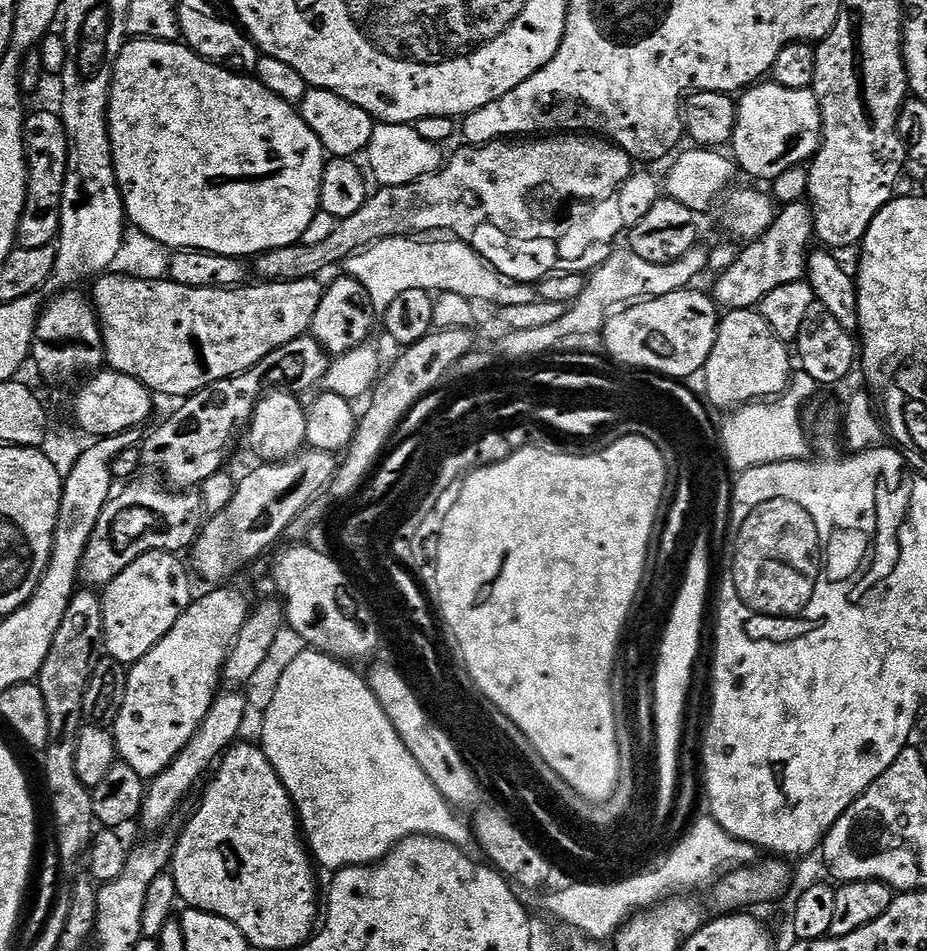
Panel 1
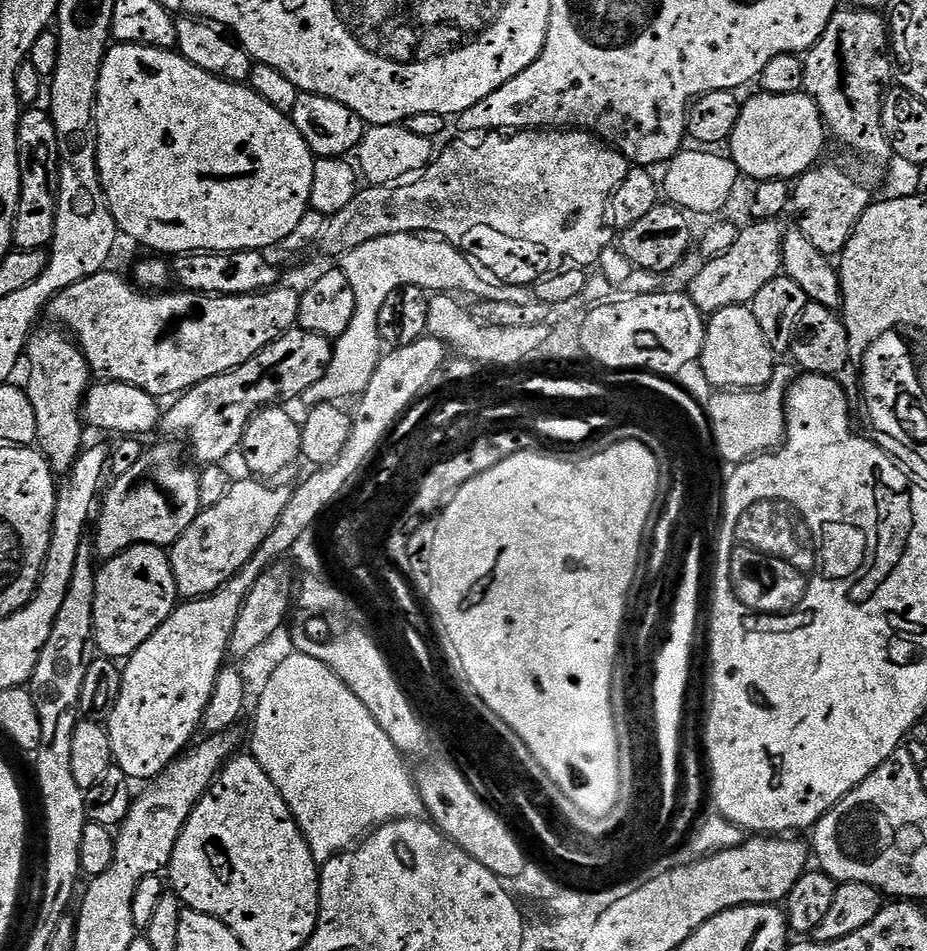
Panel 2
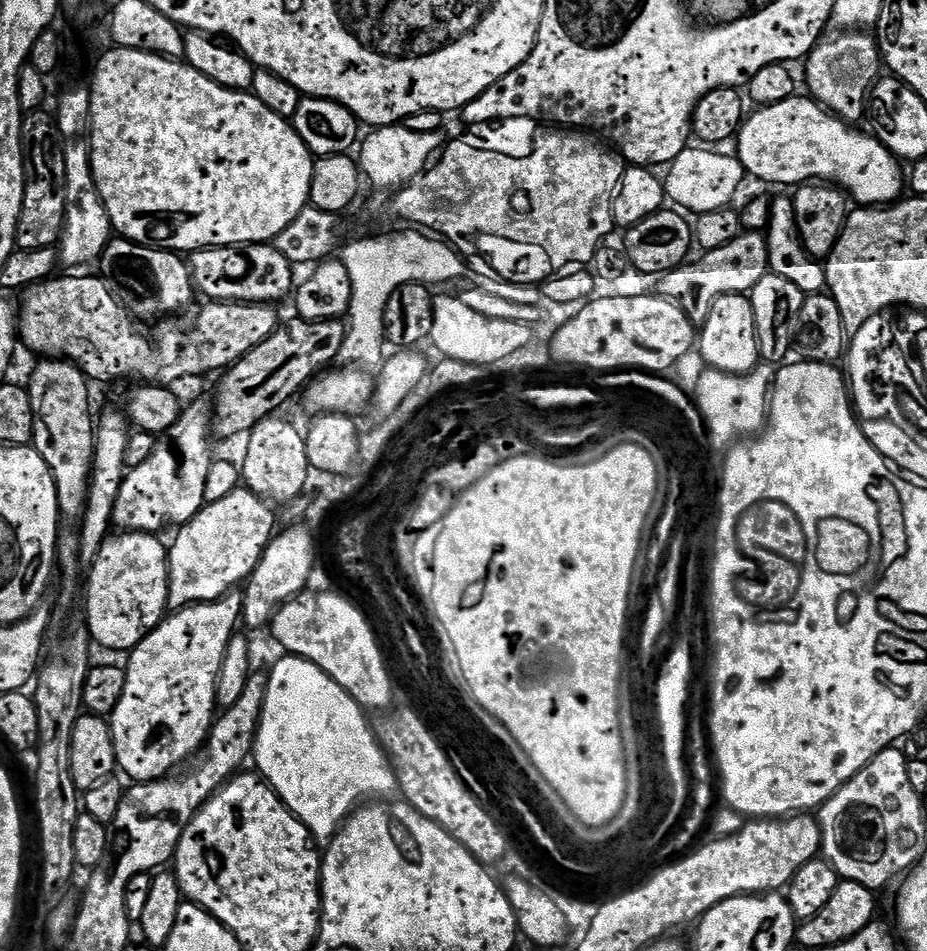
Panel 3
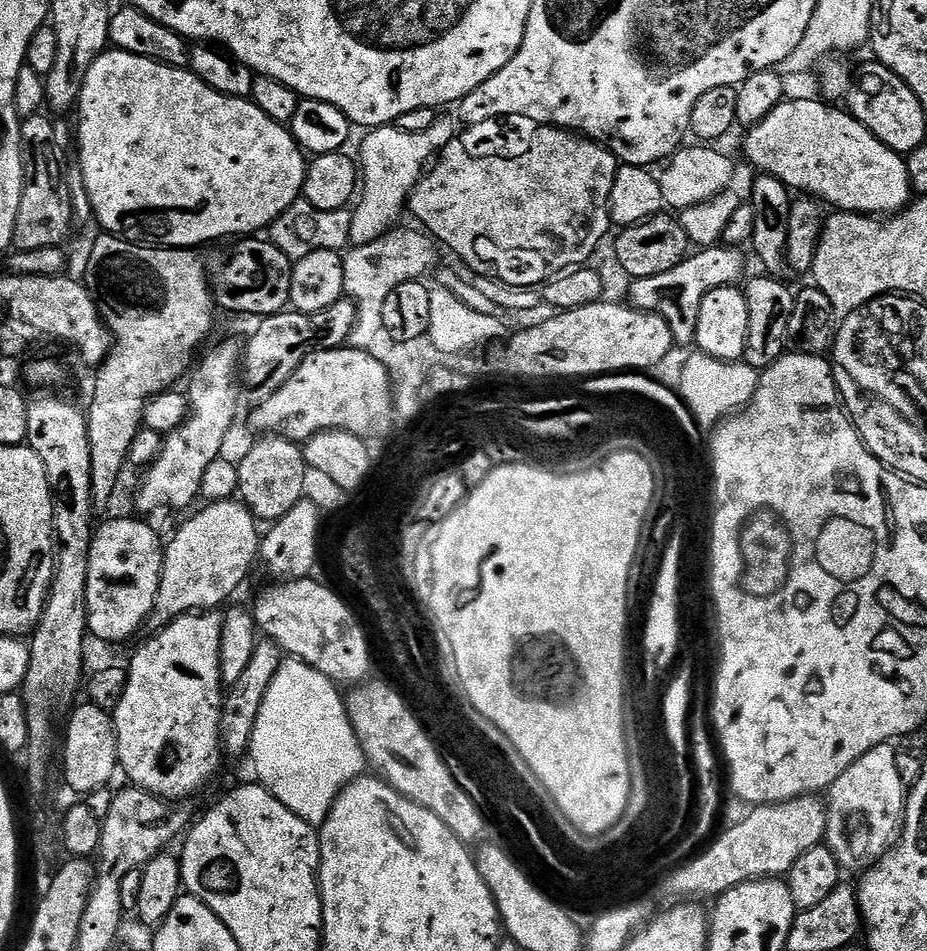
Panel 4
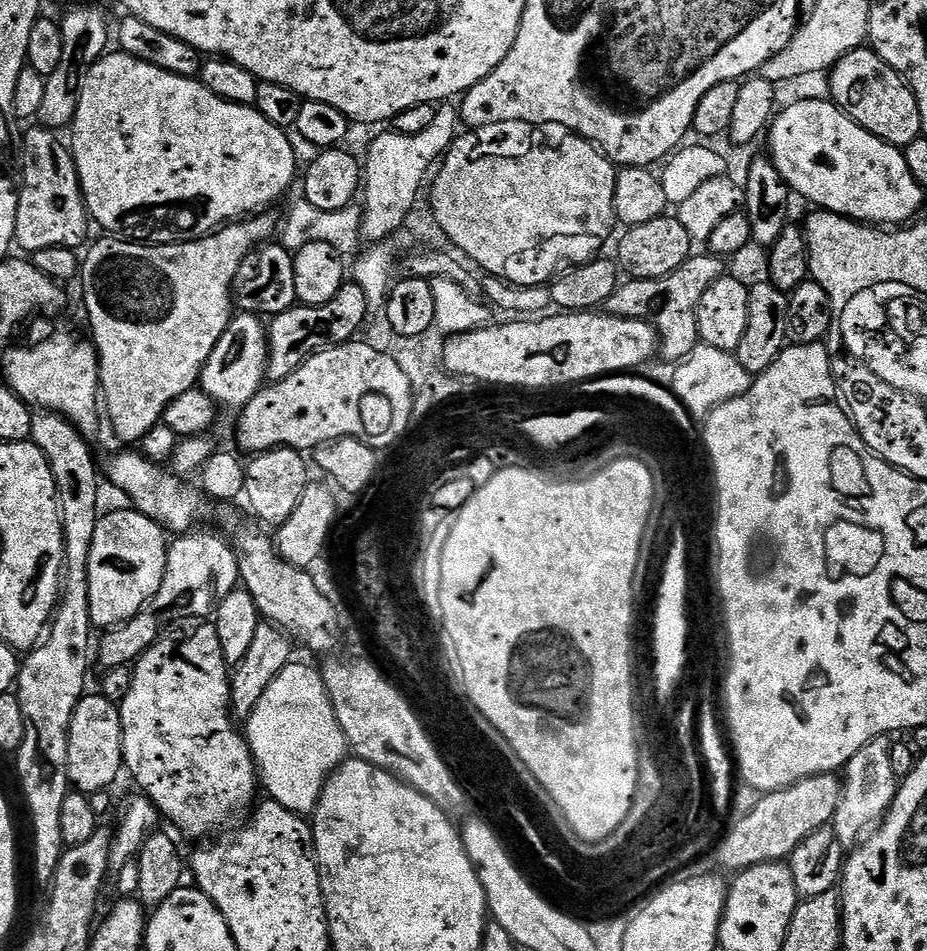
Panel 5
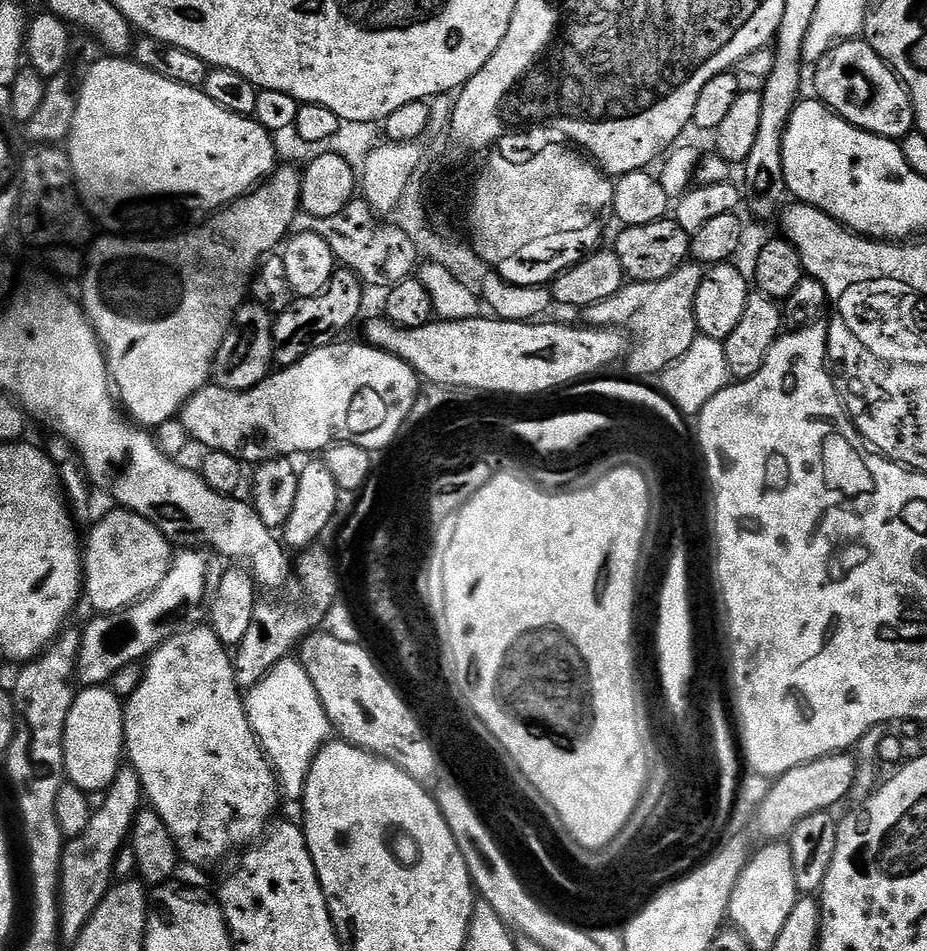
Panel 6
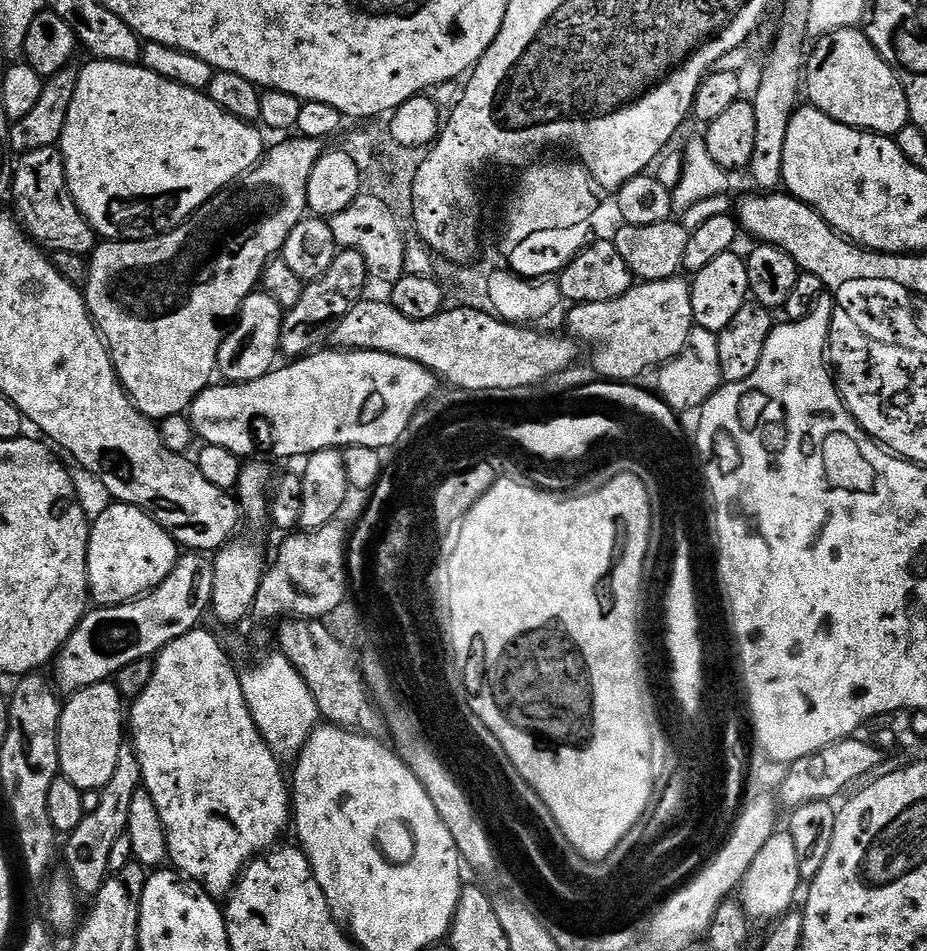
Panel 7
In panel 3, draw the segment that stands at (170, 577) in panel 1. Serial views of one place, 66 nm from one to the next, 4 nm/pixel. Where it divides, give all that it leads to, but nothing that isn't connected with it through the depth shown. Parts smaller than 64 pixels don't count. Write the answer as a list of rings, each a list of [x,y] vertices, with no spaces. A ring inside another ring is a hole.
[[[125,532],[109,535],[94,566],[87,573],[88,620],[86,627],[93,641],[112,652],[131,653],[158,627],[169,611],[168,606],[168,548],[159,535],[150,532]]]

